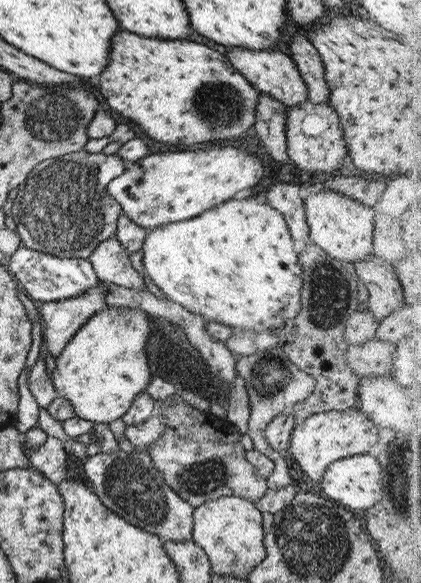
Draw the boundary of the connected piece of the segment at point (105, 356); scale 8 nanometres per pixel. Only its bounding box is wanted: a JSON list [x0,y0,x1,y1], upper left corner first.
[52,307,153,423]

